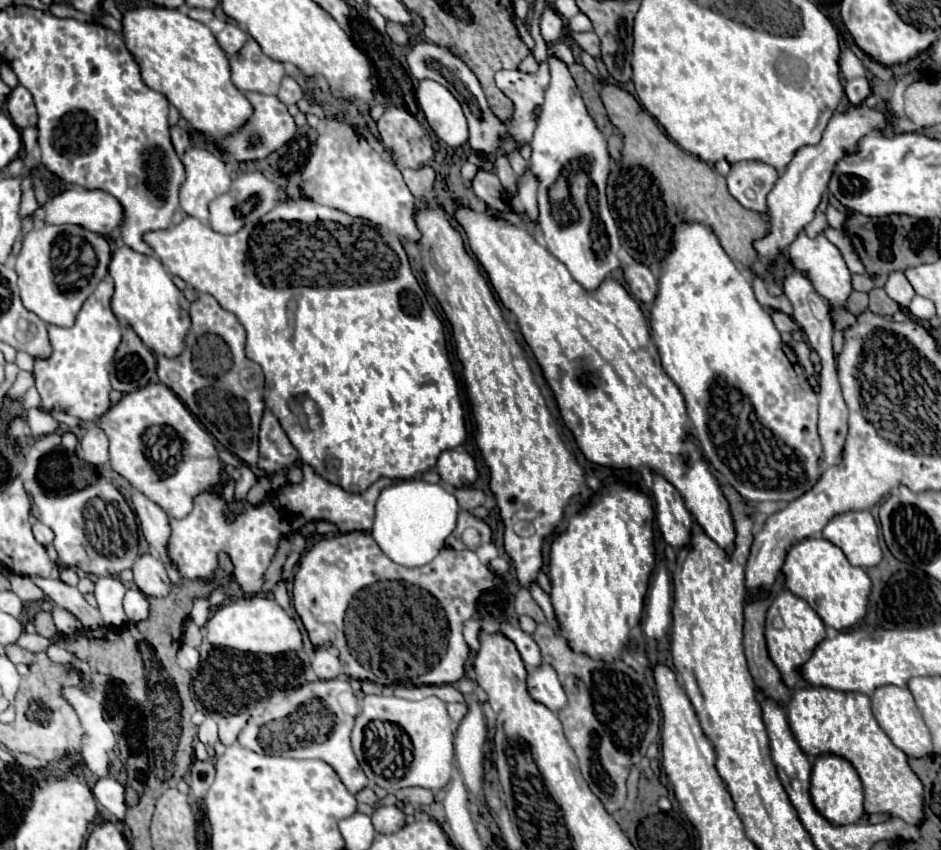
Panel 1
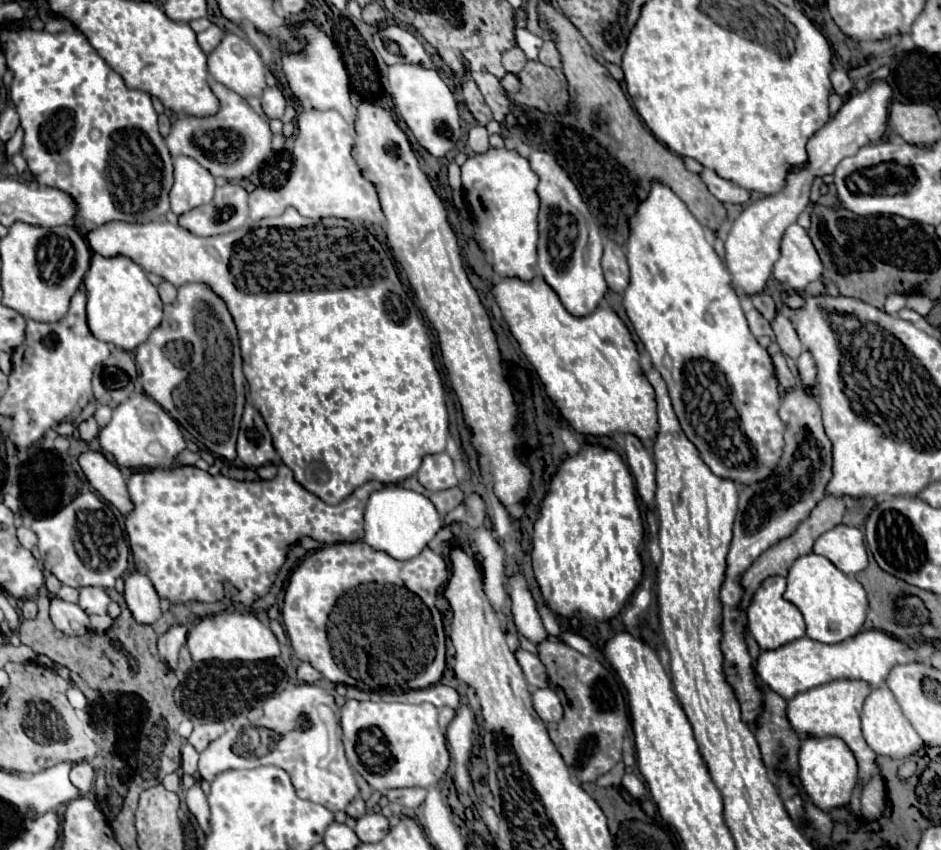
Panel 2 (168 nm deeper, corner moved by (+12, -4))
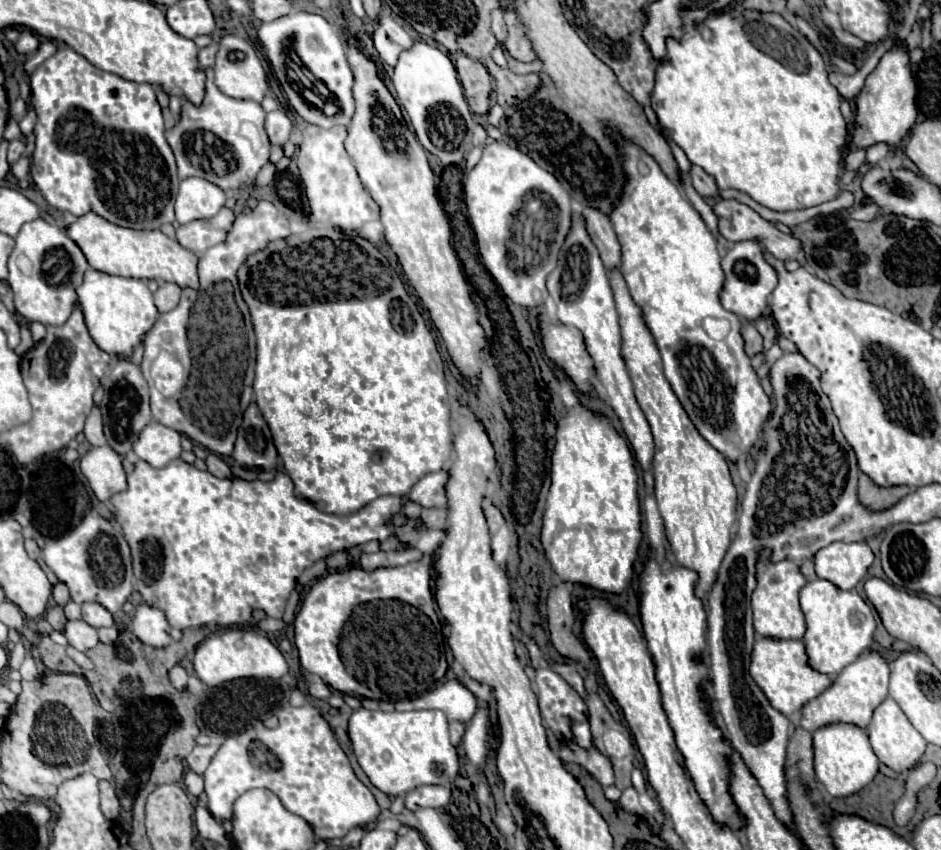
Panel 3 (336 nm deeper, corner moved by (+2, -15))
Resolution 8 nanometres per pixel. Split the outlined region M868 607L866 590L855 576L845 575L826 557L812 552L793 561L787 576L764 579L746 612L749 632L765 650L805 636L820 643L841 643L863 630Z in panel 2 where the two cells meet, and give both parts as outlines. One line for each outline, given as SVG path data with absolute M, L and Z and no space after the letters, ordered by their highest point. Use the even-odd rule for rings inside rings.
M813 552L793 561L787 574L784 597L802 613L806 636L820 643L841 643L860 633L869 610L866 590L855 576L845 575L826 557Z
M771 576L762 581L760 587L752 595L750 605L746 610L748 628L760 650L777 649L784 643L806 636L806 625L798 607L786 600L784 592L787 588L787 576Z

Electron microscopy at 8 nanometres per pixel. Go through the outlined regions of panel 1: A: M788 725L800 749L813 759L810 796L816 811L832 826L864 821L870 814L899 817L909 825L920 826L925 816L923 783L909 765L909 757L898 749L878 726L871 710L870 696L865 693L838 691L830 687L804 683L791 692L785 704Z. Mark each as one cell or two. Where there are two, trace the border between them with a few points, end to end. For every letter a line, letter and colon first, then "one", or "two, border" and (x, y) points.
A: two, border (813, 759), (820, 754), (836, 754), (850, 763), (861, 782), (862, 806), (866, 815)

